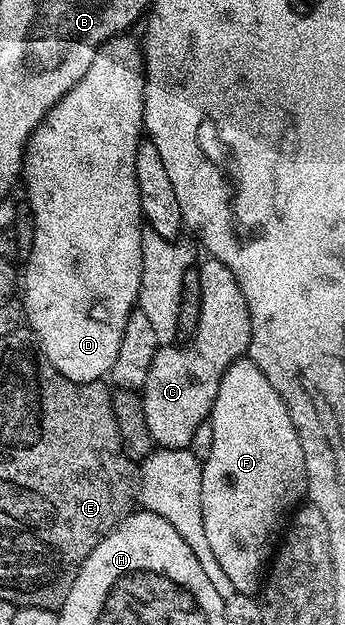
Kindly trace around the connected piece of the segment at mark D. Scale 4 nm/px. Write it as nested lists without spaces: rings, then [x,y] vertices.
[[[132,34],[117,35],[108,39],[95,53],[95,61],[91,61],[91,69],[83,73],[83,81],[71,88],[63,98],[45,114],[43,121],[31,133],[25,146],[25,159],[21,163],[21,179],[25,183],[27,205],[33,211],[35,233],[33,234],[33,248],[27,252],[29,264],[23,267],[23,291],[25,287],[24,322],[28,330],[41,345],[41,351],[73,383],[96,383],[108,376],[110,369],[119,357],[119,341],[123,341],[123,325],[127,325],[130,311],[137,307],[137,294],[143,277],[143,241],[141,233],[143,220],[141,218],[141,198],[139,185],[135,177],[135,157],[139,140],[143,135],[145,125],[145,56],[140,42],[132,39]]]

